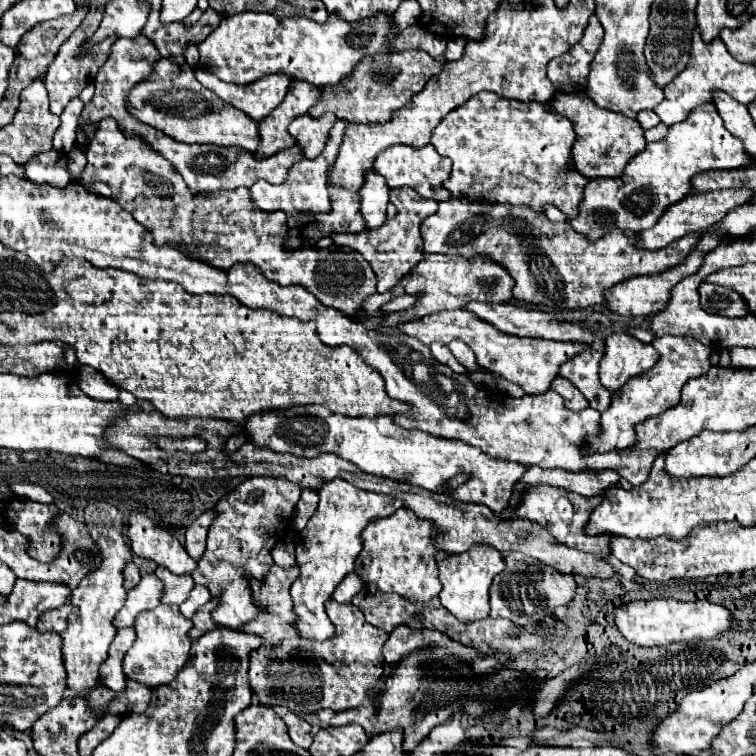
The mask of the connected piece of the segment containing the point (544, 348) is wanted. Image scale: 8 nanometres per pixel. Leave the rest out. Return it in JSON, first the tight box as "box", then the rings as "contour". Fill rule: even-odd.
{"box":[404,310,588,394],"contour":[[[448,310],[442,314],[430,314],[430,316],[418,318],[414,322],[404,322],[404,334],[420,338],[422,344],[426,346],[432,342],[450,344],[452,340],[462,340],[474,350],[480,366],[522,386],[526,394],[546,392],[550,388],[552,378],[558,374],[560,366],[588,348],[582,342],[558,342],[558,340],[520,338],[520,336],[504,334],[498,328],[490,326],[488,322],[480,320],[476,314],[470,314],[466,310]]]}

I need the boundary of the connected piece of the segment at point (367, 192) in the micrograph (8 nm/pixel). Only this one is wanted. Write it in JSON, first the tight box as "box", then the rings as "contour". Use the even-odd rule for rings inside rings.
{"box":[358,169,390,228],"contour":[[[374,169],[366,172],[364,184],[358,190],[360,212],[366,222],[366,228],[378,228],[386,220],[386,204],[388,204],[390,188],[384,178]]]}

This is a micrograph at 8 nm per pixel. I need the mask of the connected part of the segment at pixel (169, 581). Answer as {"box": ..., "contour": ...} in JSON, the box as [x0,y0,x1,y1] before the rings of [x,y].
{"box":[154,566,194,606],"contour":[[[158,566],[154,570],[154,574],[164,582],[164,590],[162,590],[162,598],[160,602],[162,604],[170,604],[170,606],[180,606],[190,590],[194,588],[194,580],[190,574],[172,574],[170,570]]]}

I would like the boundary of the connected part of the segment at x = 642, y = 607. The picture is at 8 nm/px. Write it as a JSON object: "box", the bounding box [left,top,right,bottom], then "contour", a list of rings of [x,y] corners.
{"box":[616,600,740,646],"contour":[[[634,600],[616,610],[616,626],[624,638],[638,646],[668,646],[674,642],[714,640],[724,632],[740,626],[732,612],[712,602],[678,602],[678,600]]]}

